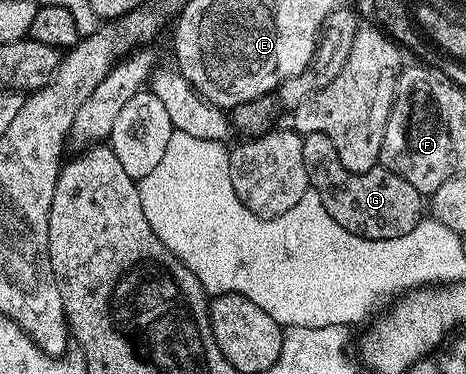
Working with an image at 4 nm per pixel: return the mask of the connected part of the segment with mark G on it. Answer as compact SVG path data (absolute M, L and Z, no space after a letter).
M325 134L303 137L307 183L321 198L329 214L345 230L366 240L384 240L409 234L425 216L425 196L405 178L393 174L388 168L376 166L368 172L350 172L341 166L337 150Z

